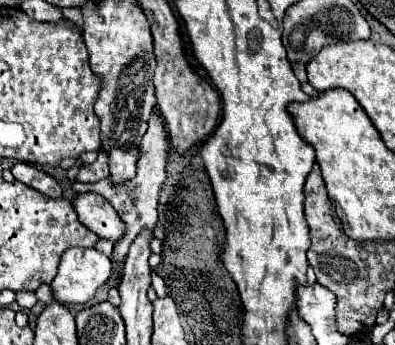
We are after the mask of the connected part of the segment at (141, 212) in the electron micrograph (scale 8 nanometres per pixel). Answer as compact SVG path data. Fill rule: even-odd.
M154 110L152 118L150 118L150 124L148 124L148 132L144 134L144 138L140 142L138 174L136 174L134 180L130 180L128 184L120 184L120 186L112 186L108 180L98 180L94 184L74 182L74 186L72 186L72 190L76 194L80 194L80 192L96 192L96 194L100 194L102 198L106 198L110 202L110 206L122 218L122 222L124 222L124 238L120 238L114 244L114 250L112 250L112 256L110 256L110 260L116 262L116 264L120 264L128 256L130 244L136 240L136 236L142 230L152 232L154 226L156 226L156 220L158 220L158 194L160 194L160 188L162 188L162 184L166 180L166 158L168 158L168 132L164 128L164 118Z

